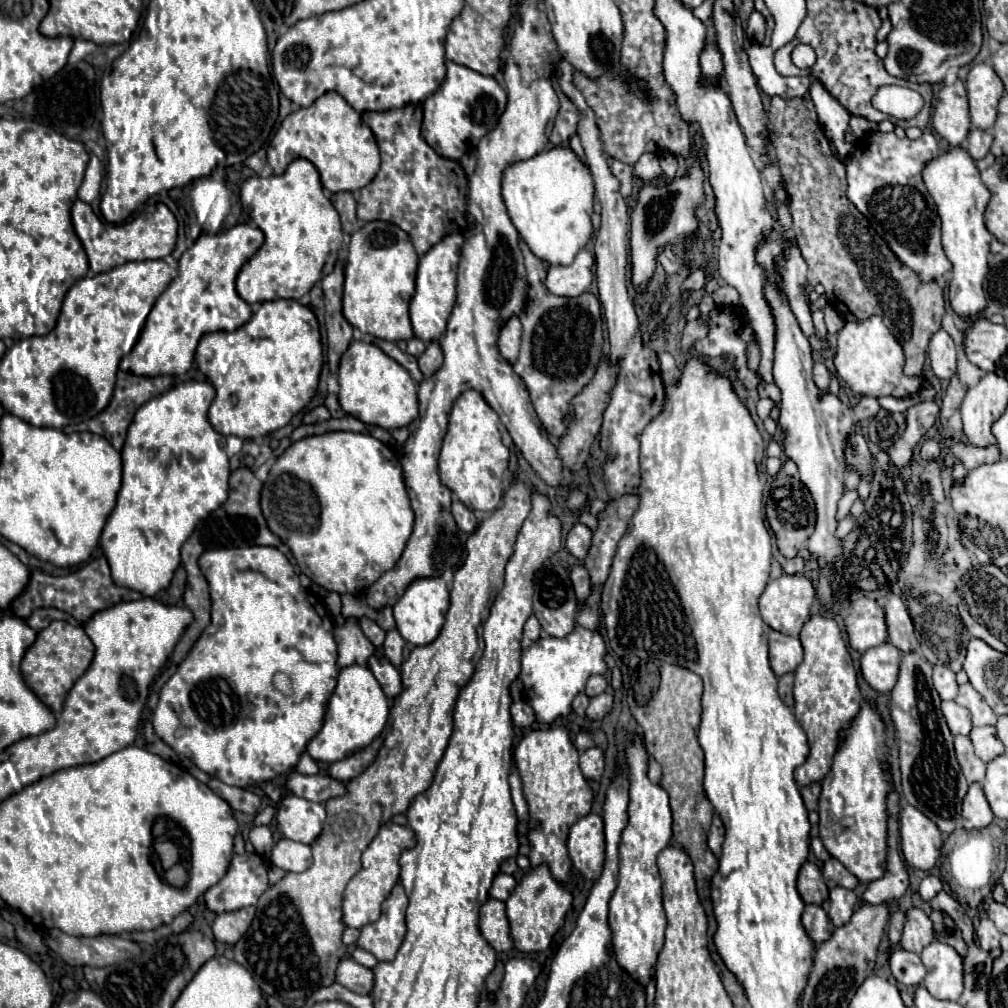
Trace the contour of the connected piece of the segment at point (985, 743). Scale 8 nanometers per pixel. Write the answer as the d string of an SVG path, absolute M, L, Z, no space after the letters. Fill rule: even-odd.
M972 727L970 739L972 739L972 743L974 743L976 755L978 755L984 763L990 763L990 761L996 759L998 755L1004 755L1004 753L1006 753L1006 747L1004 747L1002 741L996 737L996 729L994 729L994 727Z

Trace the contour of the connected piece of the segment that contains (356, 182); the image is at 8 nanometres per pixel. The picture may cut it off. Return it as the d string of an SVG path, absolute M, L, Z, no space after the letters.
M328 91L310 107L290 113L270 141L268 165L276 175L282 175L290 161L298 157L304 157L316 165L322 185L332 193L358 191L368 185L380 169L380 153L374 133L362 123L360 113L354 111L336 91Z

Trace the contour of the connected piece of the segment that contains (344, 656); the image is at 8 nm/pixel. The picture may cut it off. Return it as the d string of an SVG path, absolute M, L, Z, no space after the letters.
M356 617L346 619L346 623L334 631L334 639L338 645L338 667L366 665L368 657L374 653L374 645L362 633Z

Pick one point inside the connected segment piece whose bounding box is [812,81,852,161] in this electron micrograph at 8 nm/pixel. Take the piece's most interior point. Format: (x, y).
(833, 117)

